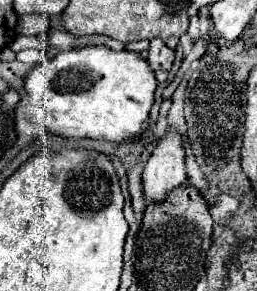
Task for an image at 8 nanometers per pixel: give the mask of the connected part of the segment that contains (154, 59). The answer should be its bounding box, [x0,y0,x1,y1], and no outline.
[148,39,174,71]

